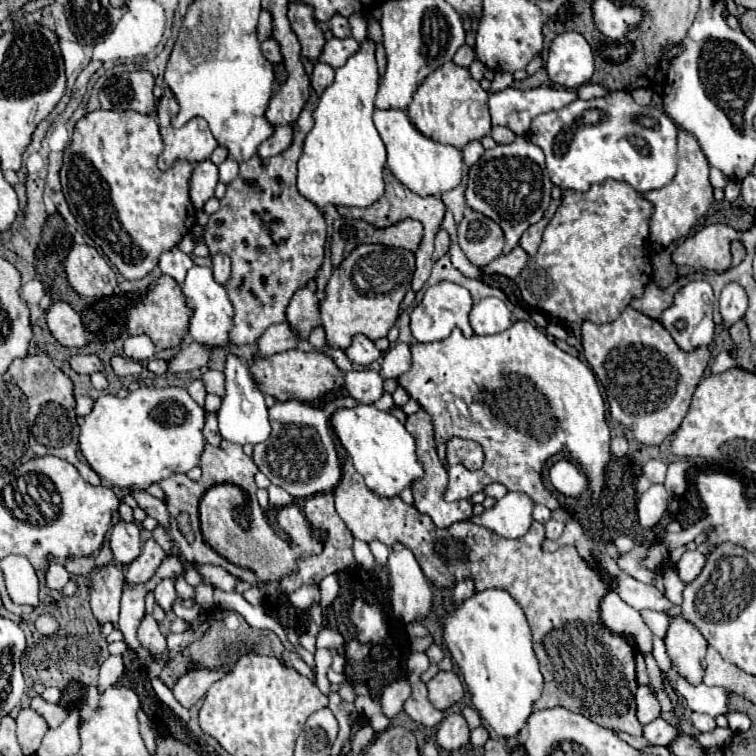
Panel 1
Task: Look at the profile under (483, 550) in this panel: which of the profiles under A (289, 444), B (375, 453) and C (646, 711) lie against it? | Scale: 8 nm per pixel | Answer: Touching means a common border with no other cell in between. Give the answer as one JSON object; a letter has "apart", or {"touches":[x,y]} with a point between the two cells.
{"A":{"touches":[339,479]},"B":{"touches":[367,486]},"C":{"touches":[636,707]}}

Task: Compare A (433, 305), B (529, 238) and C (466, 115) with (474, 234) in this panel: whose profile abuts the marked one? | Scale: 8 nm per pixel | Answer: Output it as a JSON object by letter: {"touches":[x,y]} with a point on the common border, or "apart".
{"A":"apart","B":"apart","C":"apart"}

